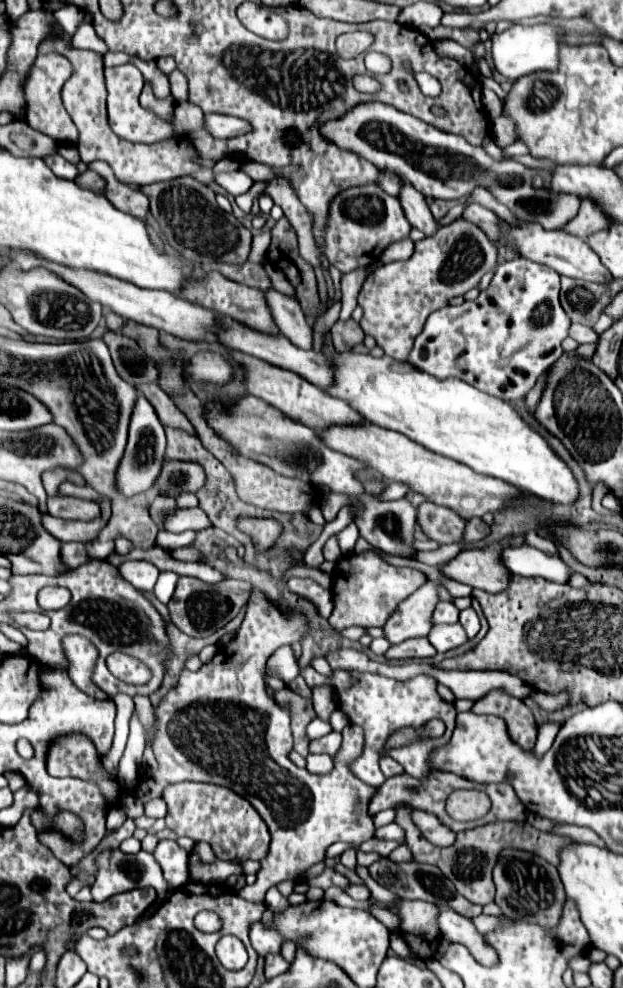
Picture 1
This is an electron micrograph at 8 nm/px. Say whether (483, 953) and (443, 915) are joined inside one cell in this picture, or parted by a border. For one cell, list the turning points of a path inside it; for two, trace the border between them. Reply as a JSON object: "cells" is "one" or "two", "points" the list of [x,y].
{"cells":"one","points":[[461,931]]}

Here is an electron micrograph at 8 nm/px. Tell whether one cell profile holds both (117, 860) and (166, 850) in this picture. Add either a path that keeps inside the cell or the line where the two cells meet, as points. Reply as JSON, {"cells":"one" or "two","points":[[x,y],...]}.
{"cells":"two","points":[[152,853],[154,855],[154,858],[158,861],[159,867],[162,869],[162,872],[164,873],[166,880],[169,881],[169,883],[175,889]]}

